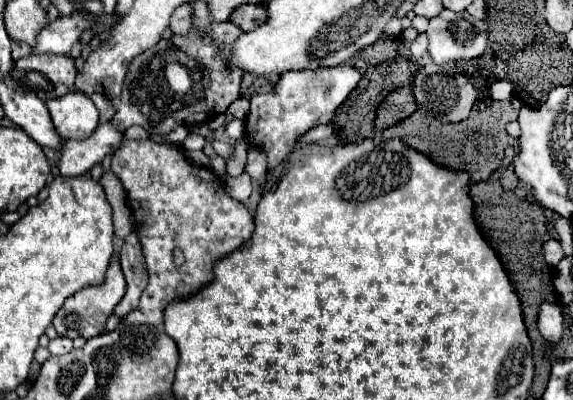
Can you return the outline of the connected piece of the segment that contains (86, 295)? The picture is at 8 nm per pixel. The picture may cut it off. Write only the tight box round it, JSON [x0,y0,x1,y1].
[53,253,125,339]

